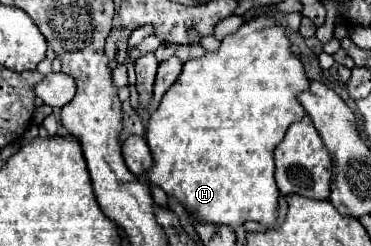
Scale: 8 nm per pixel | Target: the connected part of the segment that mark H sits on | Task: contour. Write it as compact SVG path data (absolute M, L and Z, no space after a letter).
M257 16L237 32L225 36L215 54L185 62L181 76L149 116L145 130L145 140L153 156L153 166L145 172L149 186L159 186L169 198L177 198L199 222L229 226L231 230L237 230L247 220L275 226L279 190L273 178L273 150L283 140L287 128L305 116L297 94L309 88L303 64L291 54L289 46L291 42L281 26L267 16Z

